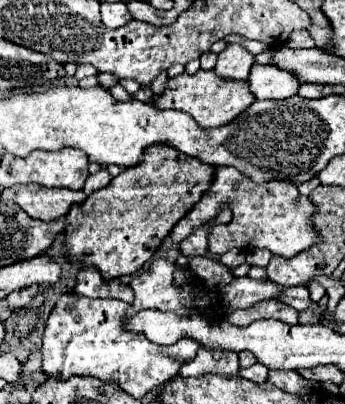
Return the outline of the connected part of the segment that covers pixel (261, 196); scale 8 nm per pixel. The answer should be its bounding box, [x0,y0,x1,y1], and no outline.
[172,166,320,256]

